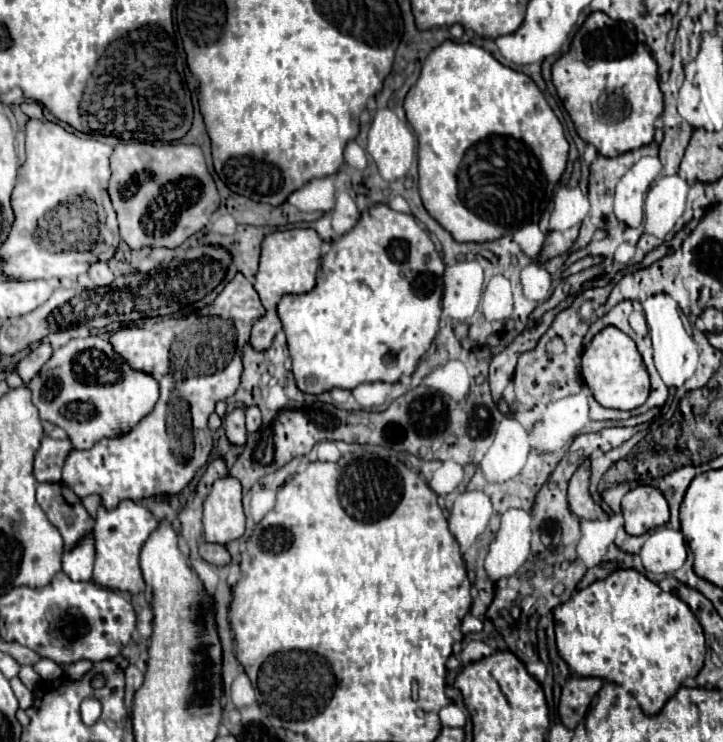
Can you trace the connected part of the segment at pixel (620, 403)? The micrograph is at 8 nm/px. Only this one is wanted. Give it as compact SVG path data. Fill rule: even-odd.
M608 326L602 332L598 332L592 338L590 346L582 352L580 378L590 388L596 402L604 408L632 410L642 406L650 394L650 378L642 362L642 356L636 350L636 344L632 342L632 338L628 338L614 326Z

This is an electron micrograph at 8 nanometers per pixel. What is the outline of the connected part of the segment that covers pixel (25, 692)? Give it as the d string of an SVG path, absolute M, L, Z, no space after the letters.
M12 678L12 680L10 680L10 684L12 684L12 690L14 690L16 698L18 698L20 708L22 708L22 710L26 710L26 708L32 704L32 692L30 692L22 682L20 682L20 678Z

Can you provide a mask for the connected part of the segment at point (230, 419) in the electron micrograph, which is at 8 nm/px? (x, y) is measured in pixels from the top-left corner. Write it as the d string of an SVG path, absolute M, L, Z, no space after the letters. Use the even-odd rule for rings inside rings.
M234 408L232 412L228 412L224 416L224 428L226 428L226 436L232 444L236 444L236 446L246 444L246 426L244 426L244 410L242 408Z

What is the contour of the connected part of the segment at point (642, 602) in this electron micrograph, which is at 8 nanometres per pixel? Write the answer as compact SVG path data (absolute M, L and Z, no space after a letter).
M616 570L604 580L596 580L584 590L578 590L568 602L554 608L556 622L556 646L562 660L578 676L594 676L624 686L642 706L646 716L658 714L662 706L676 694L686 678L700 672L706 654L706 642L702 626L686 602L676 594L660 590L636 570Z

